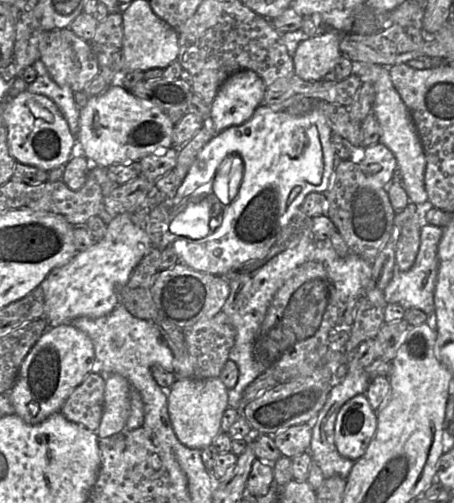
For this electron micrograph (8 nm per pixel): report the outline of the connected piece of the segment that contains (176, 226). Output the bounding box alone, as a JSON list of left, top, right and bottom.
[170,193,215,240]

